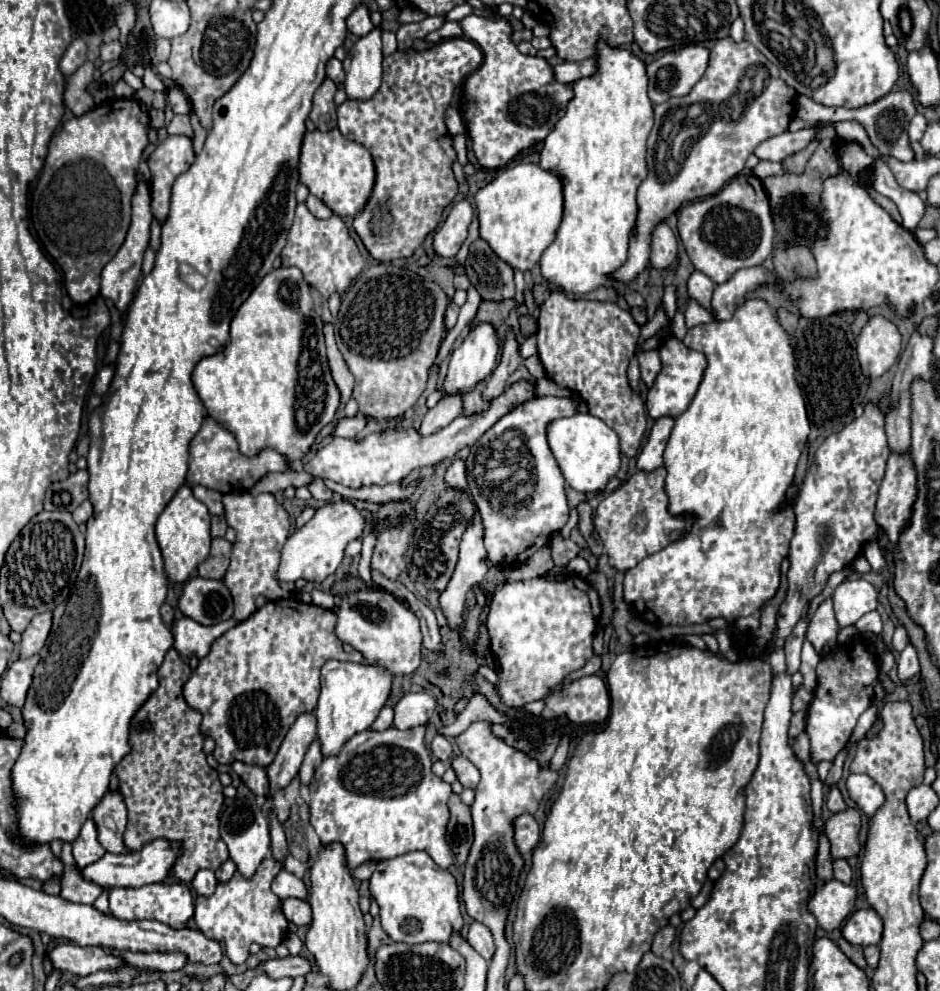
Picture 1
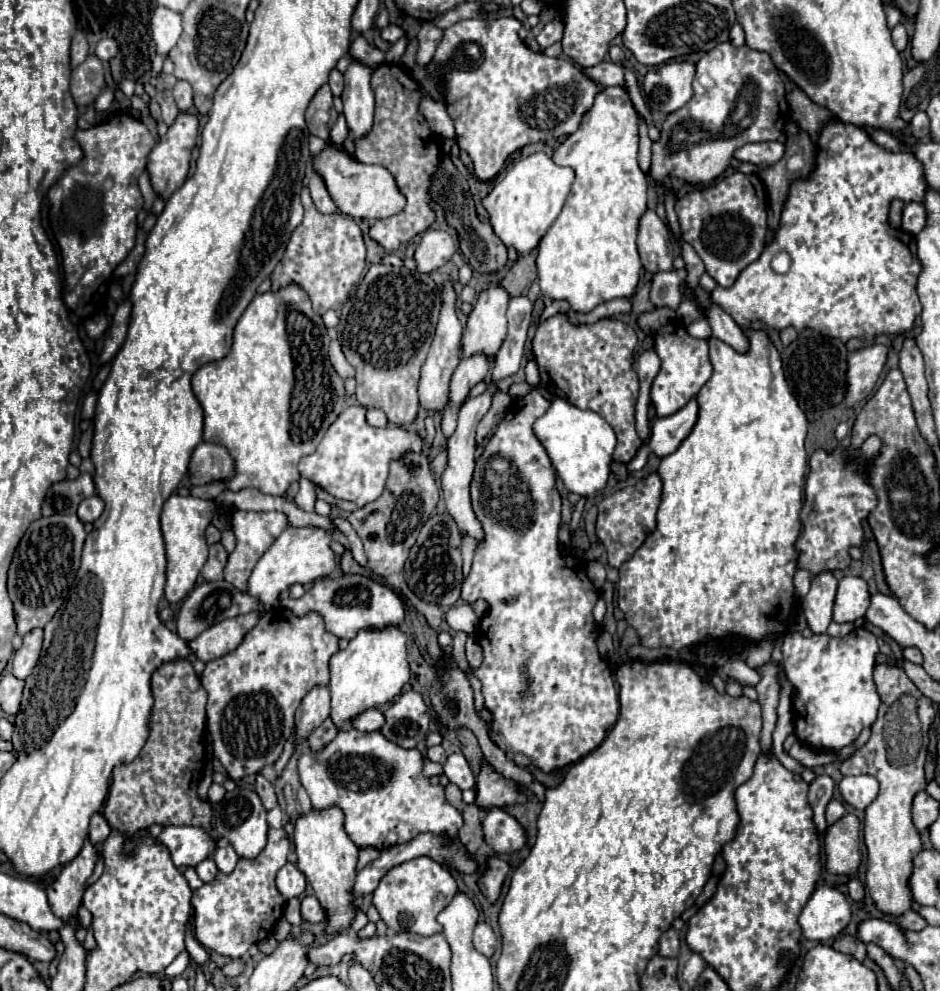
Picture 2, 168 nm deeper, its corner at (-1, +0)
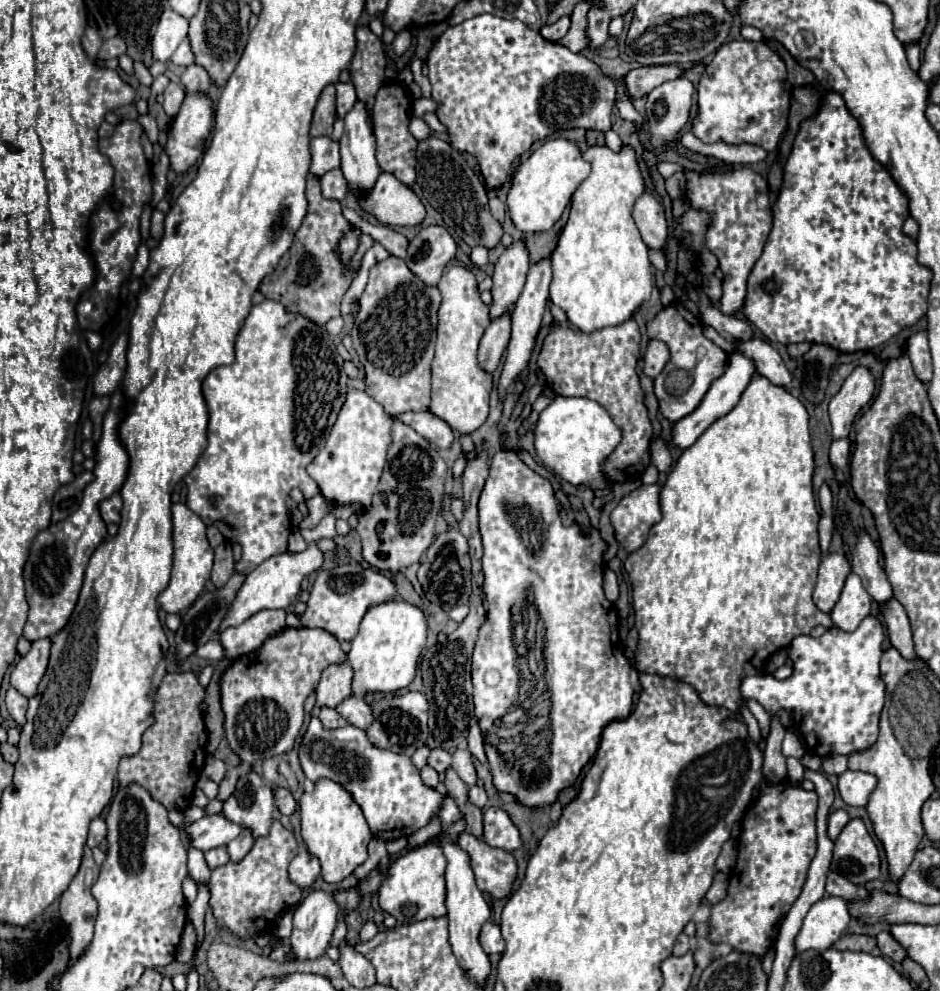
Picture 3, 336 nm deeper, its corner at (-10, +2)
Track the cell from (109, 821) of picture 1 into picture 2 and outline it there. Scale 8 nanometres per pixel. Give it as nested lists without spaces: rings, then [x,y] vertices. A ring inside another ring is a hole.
[[[102,813],[92,815],[92,819],[90,819],[90,831],[88,831],[90,843],[92,843],[92,845],[102,843],[102,841],[106,839],[106,835],[110,835],[110,825],[106,823],[104,815],[102,815]]]

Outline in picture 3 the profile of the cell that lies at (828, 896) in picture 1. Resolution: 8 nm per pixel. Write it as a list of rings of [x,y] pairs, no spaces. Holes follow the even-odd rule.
[[[825,895],[803,919],[803,927],[795,939],[797,951],[829,949],[843,935],[849,921],[851,913],[847,913],[847,901],[843,897]]]

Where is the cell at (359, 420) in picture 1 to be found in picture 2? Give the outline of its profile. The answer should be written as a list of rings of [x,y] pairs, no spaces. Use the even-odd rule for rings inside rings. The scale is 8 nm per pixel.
[[[368,409],[366,417],[368,417],[368,423],[374,425],[374,427],[386,427],[388,425],[388,417],[380,409]]]

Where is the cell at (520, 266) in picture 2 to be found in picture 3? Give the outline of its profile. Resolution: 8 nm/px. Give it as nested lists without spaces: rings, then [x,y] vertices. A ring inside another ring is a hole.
[[[557,221],[549,233],[545,231],[545,233],[527,235],[527,241],[525,243],[527,243],[527,251],[531,253],[531,263],[539,263],[539,261],[547,259],[553,253],[555,243],[559,239],[559,233],[561,233],[563,225],[565,225],[563,221]]]

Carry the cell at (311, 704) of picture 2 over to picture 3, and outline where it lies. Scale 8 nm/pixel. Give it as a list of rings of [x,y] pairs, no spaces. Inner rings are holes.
[[[347,663],[343,665],[329,665],[323,675],[321,681],[315,689],[317,695],[317,707],[331,707],[335,709],[343,699],[351,697],[351,677],[353,671]]]

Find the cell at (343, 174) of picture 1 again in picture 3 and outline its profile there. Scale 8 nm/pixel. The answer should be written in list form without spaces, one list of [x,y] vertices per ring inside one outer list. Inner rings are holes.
[[[381,173],[379,181],[367,193],[367,201],[357,201],[359,209],[367,209],[369,215],[383,225],[417,225],[425,217],[425,207],[419,197],[393,173]]]

